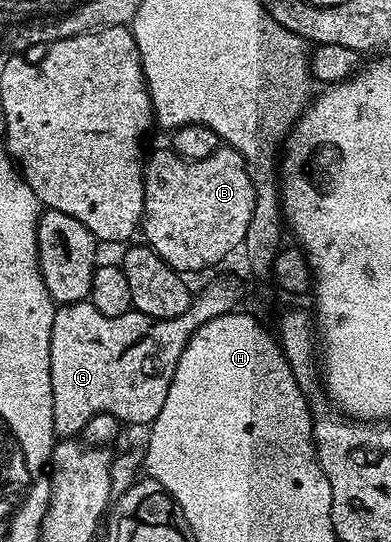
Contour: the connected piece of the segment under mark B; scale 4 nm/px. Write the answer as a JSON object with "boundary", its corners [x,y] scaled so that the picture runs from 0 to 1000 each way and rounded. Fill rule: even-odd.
{"boundary":[[[573,268],[524,293],[471,293],[437,275],[376,288],[368,312],[366,446],[404,465],[445,498],[463,504],[522,500],[563,485],[593,461],[611,458],[629,437],[655,376],[655,345],[624,292],[596,271]]]}

